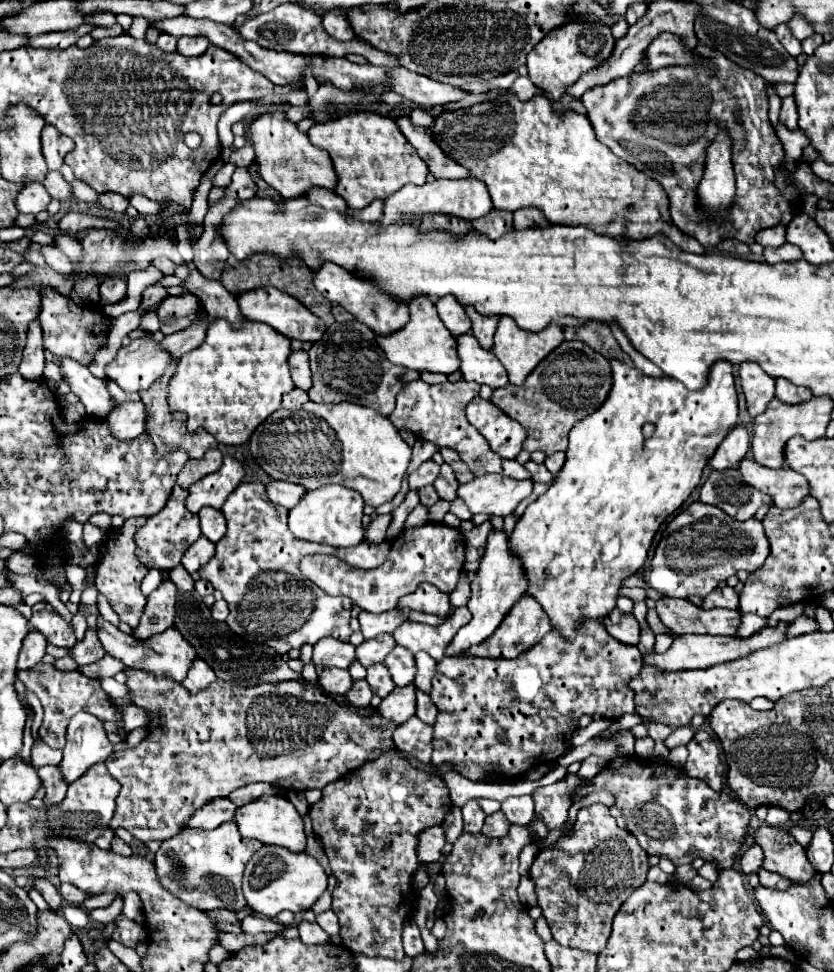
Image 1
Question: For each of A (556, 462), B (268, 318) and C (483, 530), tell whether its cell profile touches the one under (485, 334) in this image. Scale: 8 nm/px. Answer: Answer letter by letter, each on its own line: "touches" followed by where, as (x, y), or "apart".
A: apart
B: apart
C: apart

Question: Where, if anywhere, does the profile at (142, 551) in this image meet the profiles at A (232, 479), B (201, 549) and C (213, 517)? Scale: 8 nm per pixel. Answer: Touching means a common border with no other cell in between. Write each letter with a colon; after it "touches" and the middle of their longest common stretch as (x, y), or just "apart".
A: touches (185, 504)
B: touches (188, 547)
C: touches (199, 523)

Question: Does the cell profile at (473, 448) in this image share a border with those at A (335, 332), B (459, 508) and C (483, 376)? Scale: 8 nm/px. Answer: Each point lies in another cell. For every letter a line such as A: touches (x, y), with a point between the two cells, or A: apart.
A: touches (399, 391)
B: apart
C: touches (473, 381)

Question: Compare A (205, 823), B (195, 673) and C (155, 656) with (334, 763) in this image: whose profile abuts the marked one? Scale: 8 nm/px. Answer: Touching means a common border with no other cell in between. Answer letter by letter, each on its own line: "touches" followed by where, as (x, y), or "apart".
A: touches (200, 807)
B: touches (198, 691)
C: touches (154, 673)

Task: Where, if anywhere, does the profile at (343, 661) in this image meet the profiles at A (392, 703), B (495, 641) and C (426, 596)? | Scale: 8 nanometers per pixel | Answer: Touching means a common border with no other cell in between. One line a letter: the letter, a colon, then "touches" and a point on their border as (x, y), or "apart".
A: apart
B: apart
C: apart

